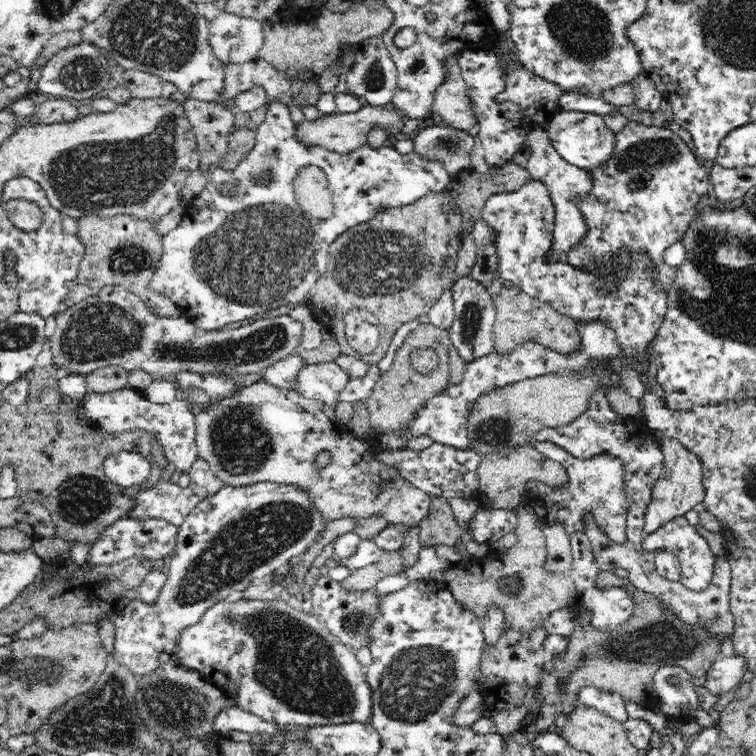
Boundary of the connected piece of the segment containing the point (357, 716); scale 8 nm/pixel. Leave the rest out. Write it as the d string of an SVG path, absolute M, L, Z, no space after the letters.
M240 599L236 602L216 601L210 608L206 608L202 612L202 616L198 618L198 622L184 626L178 636L176 636L174 661L188 669L198 670L202 675L202 679L222 688L230 697L236 697L237 706L245 712L262 718L265 722L273 723L280 728L301 728L301 726L328 726L336 724L371 724L372 716L374 716L374 706L372 695L372 687L366 679L366 671L356 660L354 654L349 652L345 646L336 642L336 636L332 633L326 633L320 627L320 623L311 615L302 611L299 607L286 601L276 600L248 600Z

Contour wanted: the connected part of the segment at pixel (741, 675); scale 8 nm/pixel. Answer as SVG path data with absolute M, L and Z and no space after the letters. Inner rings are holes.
M734 655L731 658L714 660L704 674L704 688L712 696L728 698L740 682L747 677L745 663L742 658Z

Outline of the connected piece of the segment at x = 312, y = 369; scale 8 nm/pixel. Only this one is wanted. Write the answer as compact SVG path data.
M334 361L303 363L292 378L290 388L304 398L322 401L322 406L335 406L349 380L348 375Z

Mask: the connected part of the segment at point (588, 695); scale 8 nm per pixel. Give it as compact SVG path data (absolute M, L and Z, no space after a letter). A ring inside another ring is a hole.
M584 688L584 690L580 692L579 702L584 706L594 708L595 710L609 715L613 720L620 722L622 725L628 724L630 720L634 720L630 718L630 714L628 714L628 710L626 710L626 700L616 692L602 693L594 688Z

